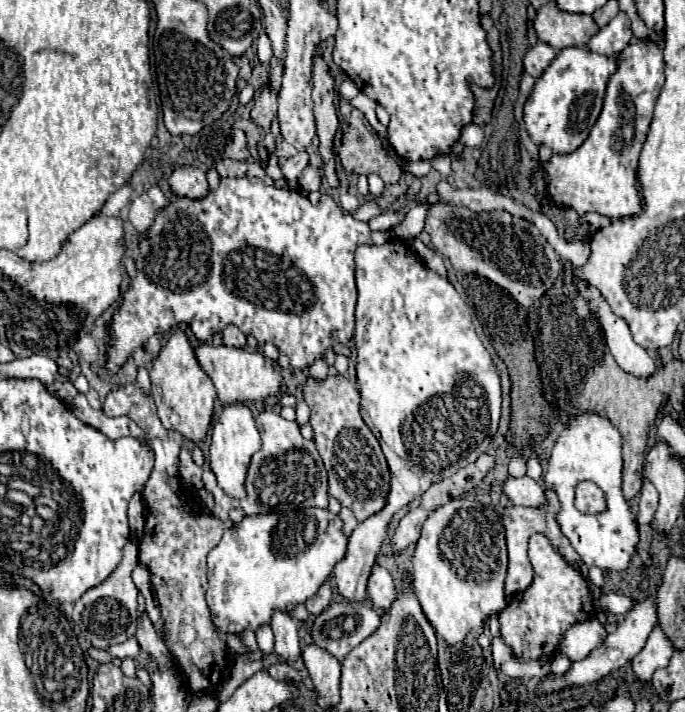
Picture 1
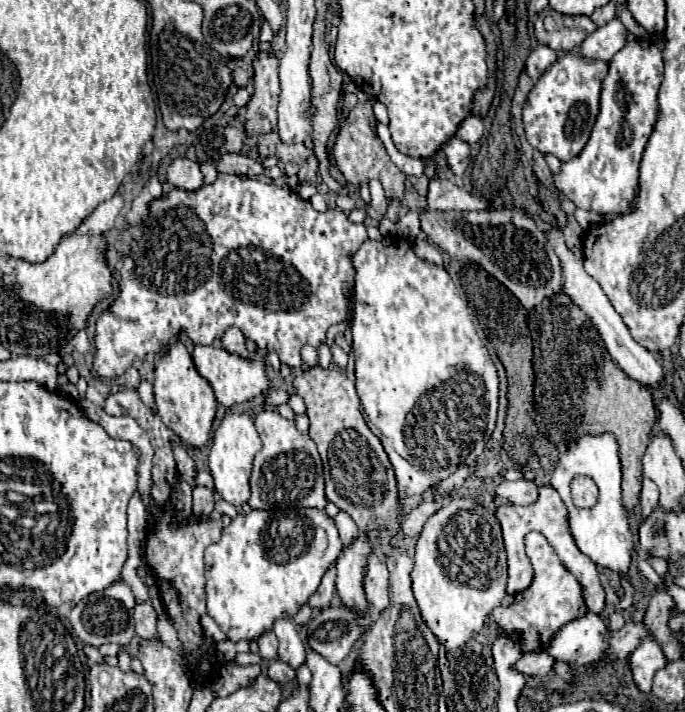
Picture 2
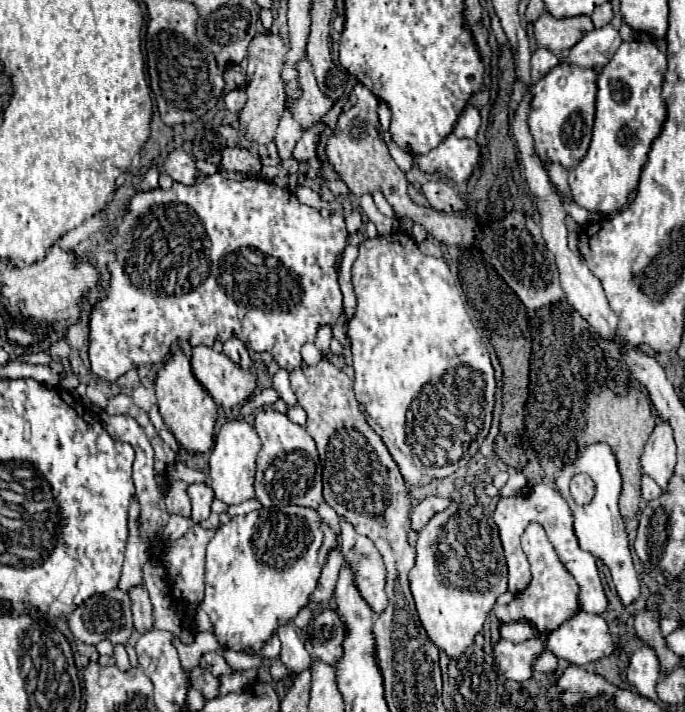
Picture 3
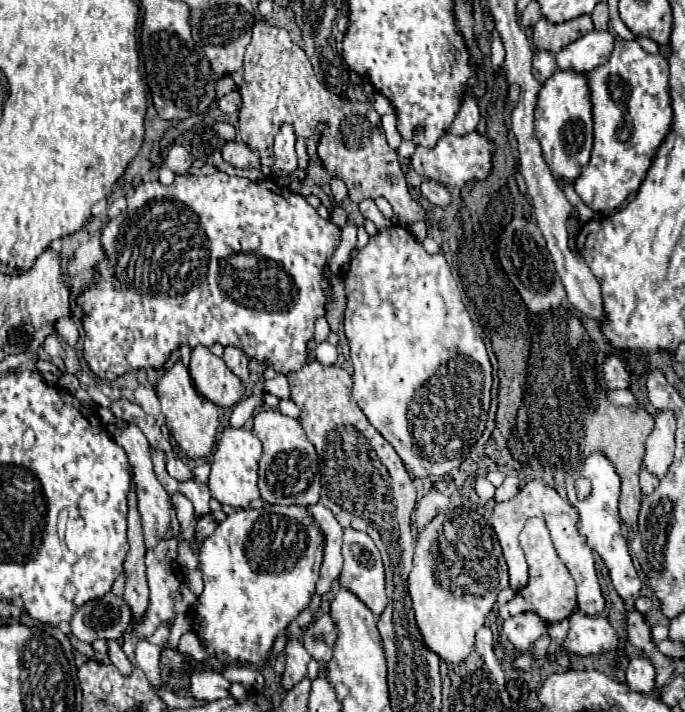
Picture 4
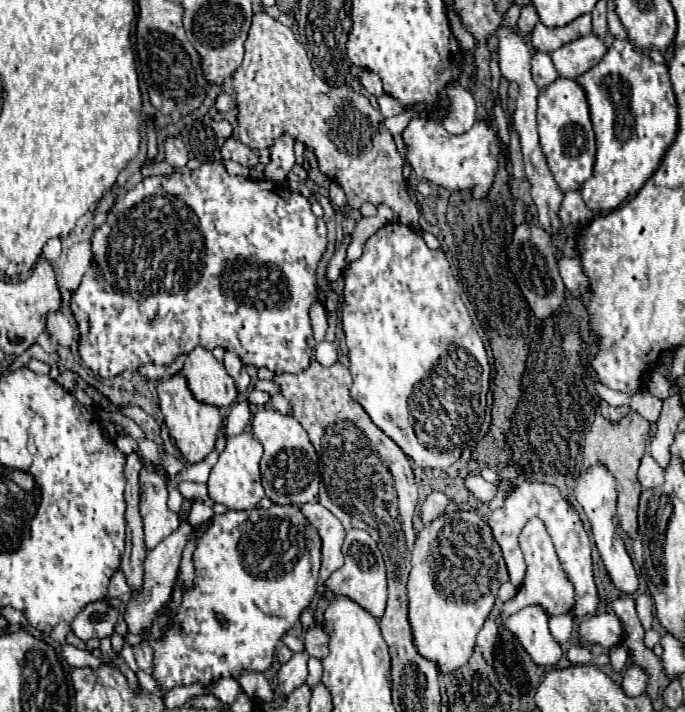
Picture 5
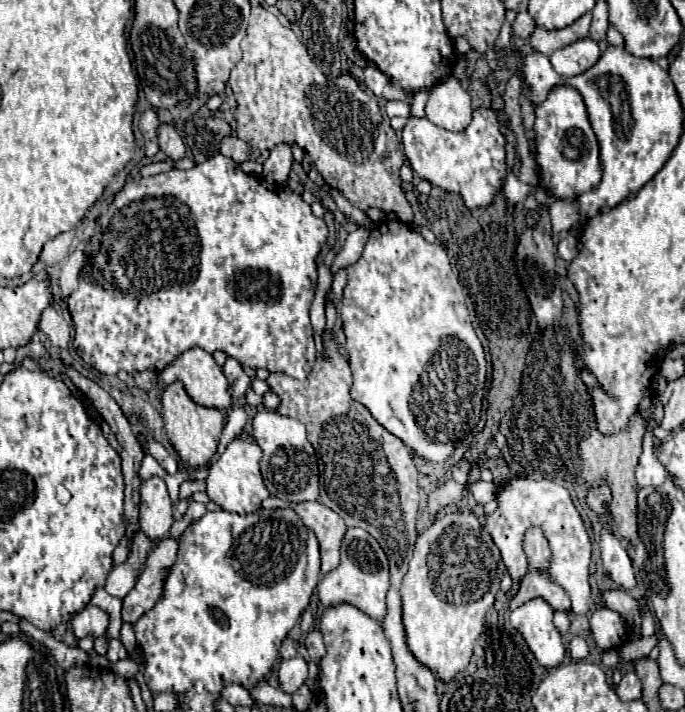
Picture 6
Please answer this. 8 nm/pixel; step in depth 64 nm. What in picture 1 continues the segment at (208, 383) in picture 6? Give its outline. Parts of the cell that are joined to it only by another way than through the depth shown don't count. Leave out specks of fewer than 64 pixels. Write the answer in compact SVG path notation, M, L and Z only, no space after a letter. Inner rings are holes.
M202 344L200 348L196 348L196 358L198 358L202 370L212 378L214 388L218 392L218 400L222 404L232 404L236 400L258 402L258 400L266 400L268 396L280 396L286 392L282 374L258 350L234 348L234 346L224 346L224 344L220 344L220 346Z

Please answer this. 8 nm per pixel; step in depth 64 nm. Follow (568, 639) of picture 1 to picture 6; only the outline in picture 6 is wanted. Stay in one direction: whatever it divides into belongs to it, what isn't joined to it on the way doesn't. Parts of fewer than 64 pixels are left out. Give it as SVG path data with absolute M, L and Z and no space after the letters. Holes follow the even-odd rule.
M602 608L590 616L590 632L602 650L612 650L628 640L626 624L618 612Z

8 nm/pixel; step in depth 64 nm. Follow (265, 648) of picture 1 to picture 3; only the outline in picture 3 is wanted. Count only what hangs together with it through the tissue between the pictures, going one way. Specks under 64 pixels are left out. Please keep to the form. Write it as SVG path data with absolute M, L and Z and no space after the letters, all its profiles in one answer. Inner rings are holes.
M274 634L270 640L266 640L266 644L260 648L260 652L258 652L258 656L260 658L278 658L278 654L280 654L280 640L278 640L278 636Z

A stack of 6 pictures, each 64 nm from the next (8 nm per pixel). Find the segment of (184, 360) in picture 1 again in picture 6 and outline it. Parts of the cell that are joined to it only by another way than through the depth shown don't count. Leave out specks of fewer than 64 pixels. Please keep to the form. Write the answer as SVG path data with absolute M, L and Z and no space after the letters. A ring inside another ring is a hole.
M172 382L162 390L162 418L164 418L164 428L168 434L168 440L172 442L174 450L180 454L180 458L188 466L204 466L216 452L220 432L224 428L224 416L216 408L206 408L196 404L188 392L184 390L182 382Z

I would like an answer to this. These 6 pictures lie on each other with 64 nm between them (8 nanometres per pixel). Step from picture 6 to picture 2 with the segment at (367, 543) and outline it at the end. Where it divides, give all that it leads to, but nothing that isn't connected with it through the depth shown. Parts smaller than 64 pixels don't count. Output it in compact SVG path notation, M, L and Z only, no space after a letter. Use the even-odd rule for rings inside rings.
M338 512L338 516L334 518L336 520L336 526L340 530L340 538L344 542L344 546L348 546L352 542L354 536L358 536L358 526L356 522L346 514L346 512ZM374 554L368 558L364 590L366 590L368 602L374 606L376 612L382 612L384 608L388 608L388 568Z

